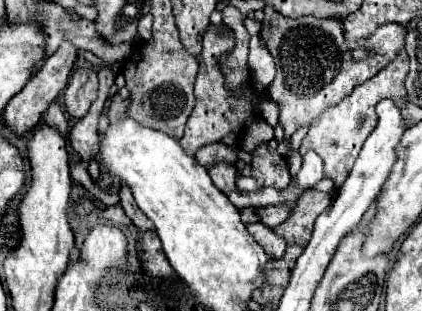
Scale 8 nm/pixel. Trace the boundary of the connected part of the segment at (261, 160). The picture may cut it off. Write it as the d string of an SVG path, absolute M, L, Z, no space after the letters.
M265 144L257 146L253 150L253 178L259 182L261 188L265 186L273 186L273 188L287 188L291 176L287 170L287 162L281 154L277 152L269 152Z

